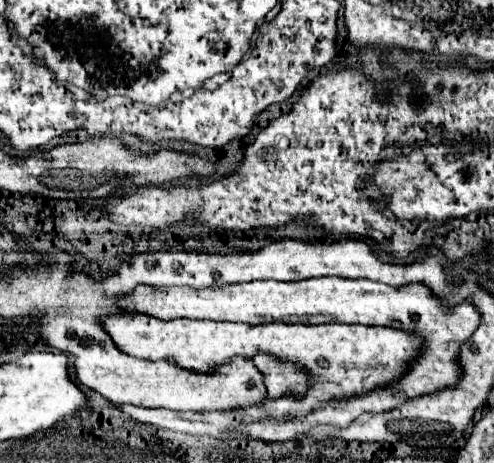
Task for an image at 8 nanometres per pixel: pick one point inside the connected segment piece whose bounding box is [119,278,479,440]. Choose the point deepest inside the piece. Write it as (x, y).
(414, 307)

